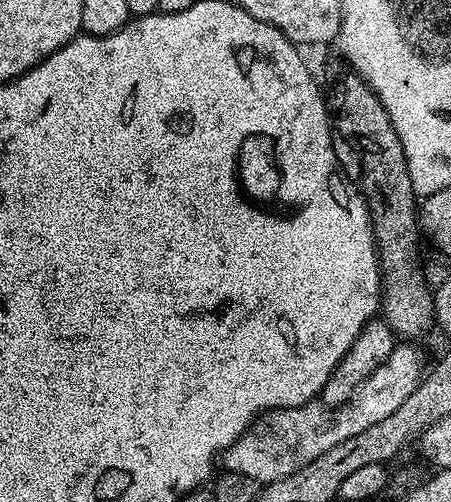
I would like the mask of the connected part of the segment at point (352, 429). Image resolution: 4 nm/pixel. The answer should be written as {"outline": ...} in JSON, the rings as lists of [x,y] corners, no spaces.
{"outline":[[[397,343],[390,358],[386,358],[386,362],[382,362],[382,366],[378,366],[378,370],[374,370],[358,390],[354,390],[350,399],[337,408],[313,402],[297,408],[273,408],[257,416],[249,424],[247,432],[223,452],[223,467],[230,472],[246,474],[261,486],[273,484],[278,482],[278,478],[286,478],[286,474],[294,474],[294,470],[302,470],[306,462],[314,462],[314,458],[326,454],[330,446],[338,446],[338,442],[346,442],[346,438],[354,438],[354,434],[362,434],[362,430],[383,422],[398,410],[398,406],[402,406],[402,402],[406,402],[406,398],[410,398],[410,394],[414,394],[414,390],[418,390],[426,375],[424,356],[412,344],[415,343]]]}

